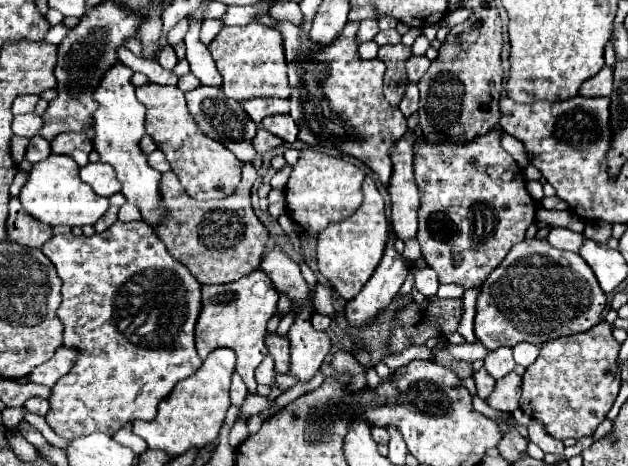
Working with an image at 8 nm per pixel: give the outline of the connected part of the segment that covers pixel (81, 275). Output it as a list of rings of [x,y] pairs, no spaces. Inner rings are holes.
[[[116,220],[106,232],[94,234],[94,236],[72,234],[72,232],[70,234],[58,234],[58,236],[52,236],[42,246],[42,252],[56,266],[56,272],[64,282],[62,284],[62,304],[58,308],[58,318],[64,326],[64,346],[74,348],[78,352],[78,360],[76,360],[74,368],[54,384],[54,390],[48,398],[48,402],[50,402],[50,410],[46,414],[48,426],[56,434],[60,434],[62,438],[74,438],[78,434],[92,434],[92,432],[114,434],[122,424],[126,424],[130,420],[138,420],[138,418],[140,420],[152,420],[156,416],[158,402],[172,392],[174,384],[192,376],[202,366],[202,360],[200,360],[200,356],[196,354],[196,348],[194,348],[194,324],[196,324],[196,318],[198,318],[198,312],[200,312],[200,284],[198,284],[198,280],[190,274],[190,270],[186,270],[186,266],[182,266],[178,260],[170,258],[164,242],[158,240],[154,230],[148,224],[144,224],[142,220],[140,222],[120,222],[120,220]]]

